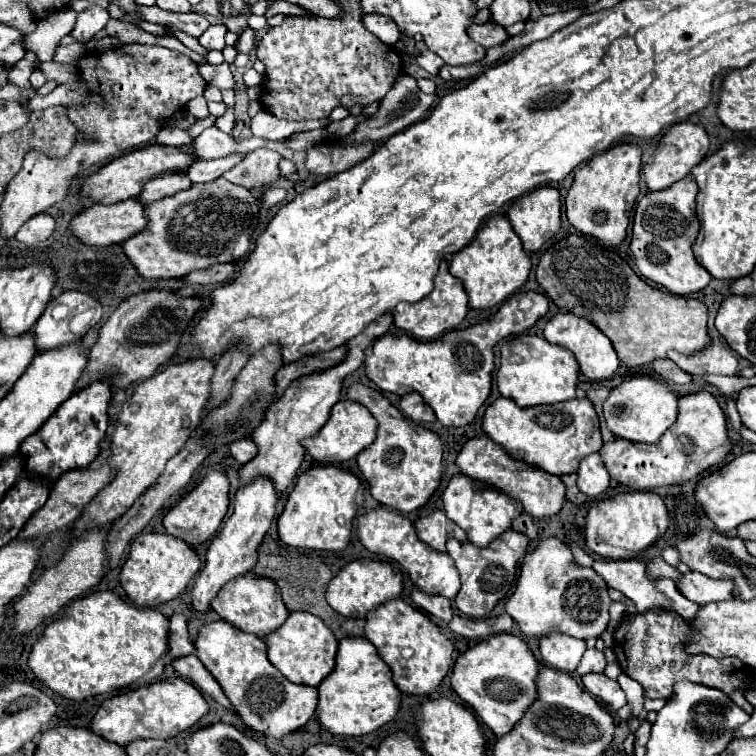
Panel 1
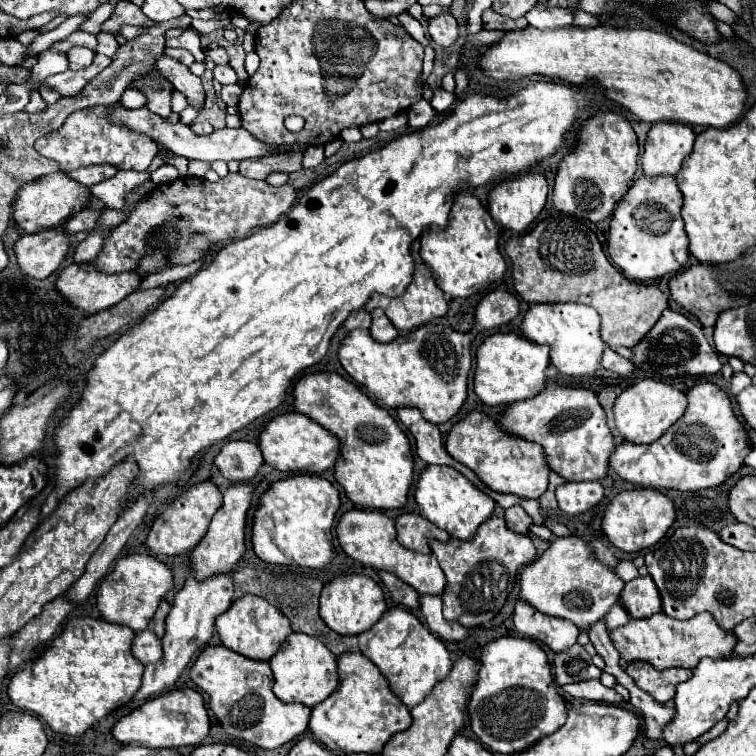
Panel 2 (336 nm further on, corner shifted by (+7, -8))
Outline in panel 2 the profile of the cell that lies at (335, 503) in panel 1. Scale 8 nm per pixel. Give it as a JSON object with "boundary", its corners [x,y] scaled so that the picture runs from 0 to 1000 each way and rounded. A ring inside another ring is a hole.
{"boundary":[[[389,628],[357,642],[336,679],[336,731],[362,747],[394,747],[426,753],[442,737],[439,694],[450,673],[447,647],[421,628]]]}

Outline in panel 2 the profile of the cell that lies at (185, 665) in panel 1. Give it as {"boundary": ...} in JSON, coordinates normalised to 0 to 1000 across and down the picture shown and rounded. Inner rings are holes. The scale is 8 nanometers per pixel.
{"boundary":[[[193,832],[193,835],[180,837],[177,851],[175,851],[175,866],[177,866],[185,877],[196,880],[196,877],[206,877],[209,872],[214,872],[217,861],[214,861],[212,845],[209,845],[198,832]]]}

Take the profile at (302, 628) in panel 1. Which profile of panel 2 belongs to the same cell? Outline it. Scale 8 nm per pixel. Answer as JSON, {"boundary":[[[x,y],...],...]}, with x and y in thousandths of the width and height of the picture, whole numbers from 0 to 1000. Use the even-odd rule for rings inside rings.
{"boundary":[[[386,837],[368,858],[368,864],[357,872],[357,882],[362,890],[362,919],[376,930],[392,927],[415,935],[447,909],[444,869],[431,858],[426,848],[405,837]]]}

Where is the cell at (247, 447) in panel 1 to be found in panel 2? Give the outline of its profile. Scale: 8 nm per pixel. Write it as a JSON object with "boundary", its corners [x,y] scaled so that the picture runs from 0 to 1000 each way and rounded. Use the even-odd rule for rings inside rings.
{"boundary":[[[304,583],[286,602],[283,612],[302,636],[317,639],[317,636],[331,636],[341,626],[349,607],[339,586]]]}

